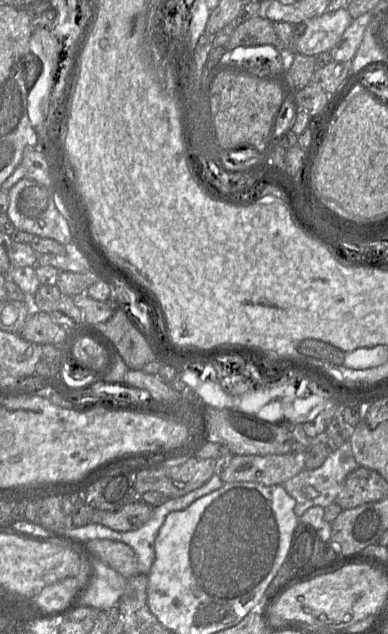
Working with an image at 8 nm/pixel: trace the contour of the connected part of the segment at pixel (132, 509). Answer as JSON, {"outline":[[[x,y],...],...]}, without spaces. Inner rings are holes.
{"outline":[[[132,501],[117,511],[95,509],[93,522],[115,531],[136,530],[151,518],[153,508],[143,501]]]}

